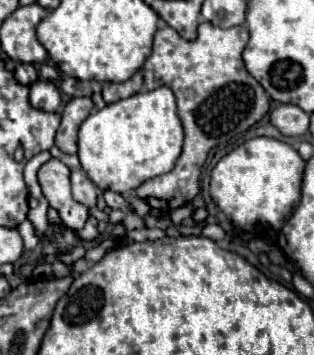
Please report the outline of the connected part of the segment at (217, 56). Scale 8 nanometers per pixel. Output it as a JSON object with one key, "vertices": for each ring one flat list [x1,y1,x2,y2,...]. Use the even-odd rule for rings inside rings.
{"vertices":[[210,22,198,26,198,38,188,42,176,34,170,26,162,28,154,36,154,48,144,62,144,88,156,90,168,86,178,104,178,118,184,126,182,154,168,174,156,176,144,182,136,196,152,208,170,212,194,200,200,192,200,170,212,148,220,142,244,136,248,128,260,122,270,110,270,98,264,88,244,70,242,50,248,42,248,30,244,26,218,28]]}

